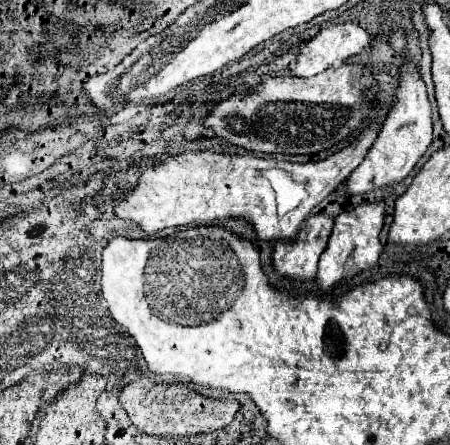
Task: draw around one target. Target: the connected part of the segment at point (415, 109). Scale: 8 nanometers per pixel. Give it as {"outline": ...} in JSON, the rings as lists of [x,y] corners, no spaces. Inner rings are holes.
{"outline":[[[402,61],[400,67],[400,81],[396,89],[394,105],[384,121],[380,135],[376,137],[374,145],[370,147],[366,159],[358,165],[358,169],[346,179],[344,187],[350,195],[368,193],[382,185],[400,183],[418,163],[418,159],[426,153],[432,141],[432,119],[430,119],[430,101],[426,95],[426,85],[418,75],[418,67],[412,61]]]}

